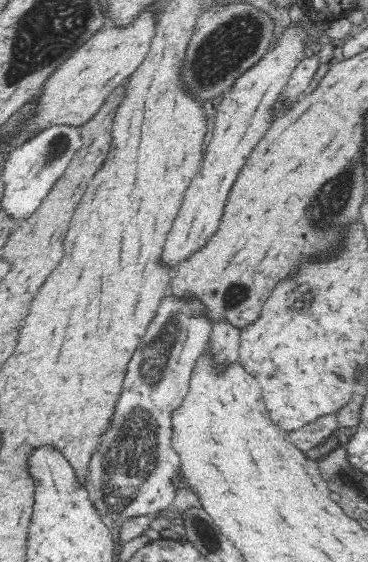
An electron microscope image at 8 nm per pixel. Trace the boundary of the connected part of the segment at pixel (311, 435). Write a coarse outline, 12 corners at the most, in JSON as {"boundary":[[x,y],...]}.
{"boundary":[[324,415],[289,434],[286,440],[307,453],[339,428]]}

